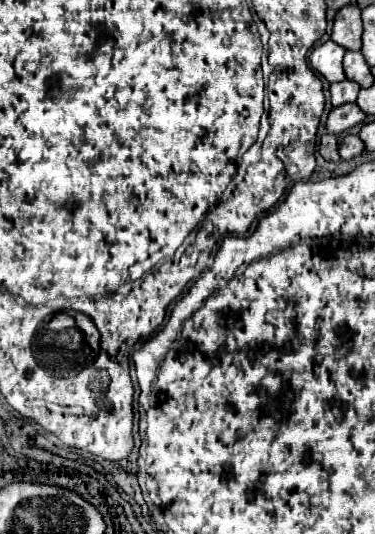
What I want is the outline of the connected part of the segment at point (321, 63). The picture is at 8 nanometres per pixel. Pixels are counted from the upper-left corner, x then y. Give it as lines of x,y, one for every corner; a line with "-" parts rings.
329,39
311,51
309,61
317,73
321,73
329,83
335,83
345,79
343,55
345,51
341,49
341,45
335,45
335,41

